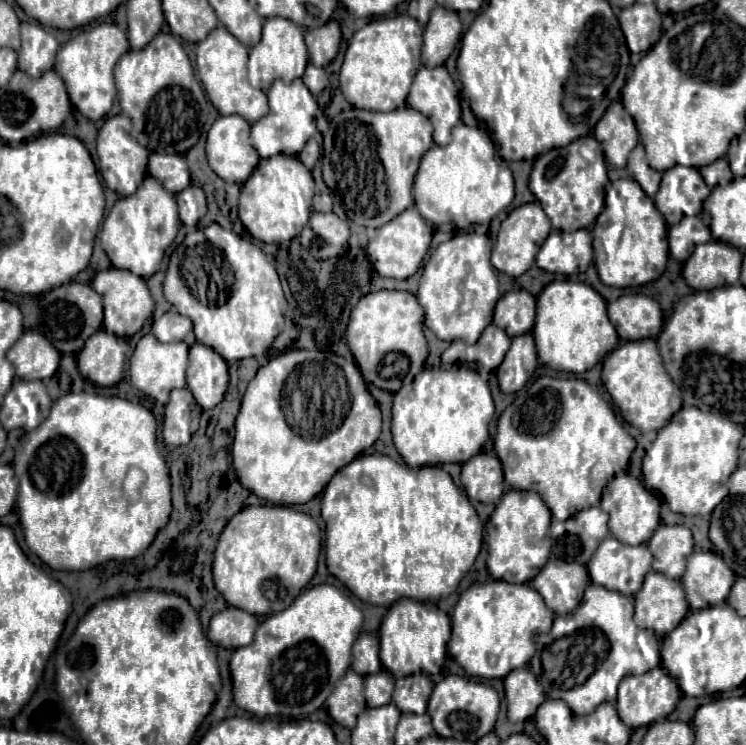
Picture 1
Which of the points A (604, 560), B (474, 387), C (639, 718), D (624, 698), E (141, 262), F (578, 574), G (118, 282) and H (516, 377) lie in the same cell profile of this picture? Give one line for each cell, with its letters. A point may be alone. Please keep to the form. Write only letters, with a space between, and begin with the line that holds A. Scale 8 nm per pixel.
A
B
C D
E
F
G
H

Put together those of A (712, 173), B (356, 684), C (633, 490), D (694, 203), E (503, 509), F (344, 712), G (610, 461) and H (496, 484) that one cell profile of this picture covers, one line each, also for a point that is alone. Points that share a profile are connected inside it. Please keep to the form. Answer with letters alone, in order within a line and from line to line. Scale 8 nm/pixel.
A
B F
C
D
E
G
H

